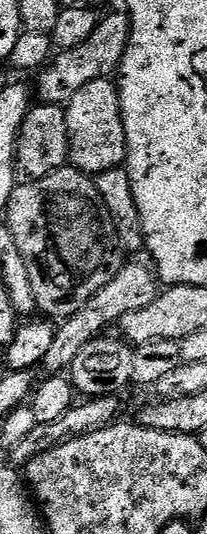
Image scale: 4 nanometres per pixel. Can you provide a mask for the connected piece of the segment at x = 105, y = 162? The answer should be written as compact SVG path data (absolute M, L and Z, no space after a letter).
M111 79L95 80L82 86L82 90L78 90L78 94L74 94L74 98L66 105L66 111L71 167L79 172L95 174L119 168L125 163L128 147L124 119L120 113L120 89Z

